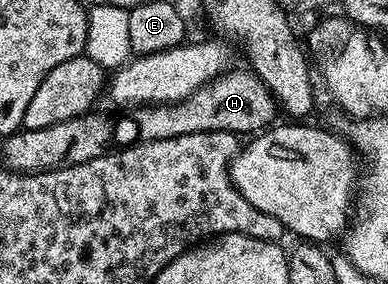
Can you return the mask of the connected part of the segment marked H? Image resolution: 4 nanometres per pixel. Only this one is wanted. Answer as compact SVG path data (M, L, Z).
M233 67L228 71L222 71L218 77L212 77L206 85L201 85L182 101L134 108L133 117L125 117L117 125L120 144L127 146L138 141L158 141L211 131L256 135L270 128L279 117L277 101L273 92L263 83L263 79L259 79L257 74L248 68L245 69Z

